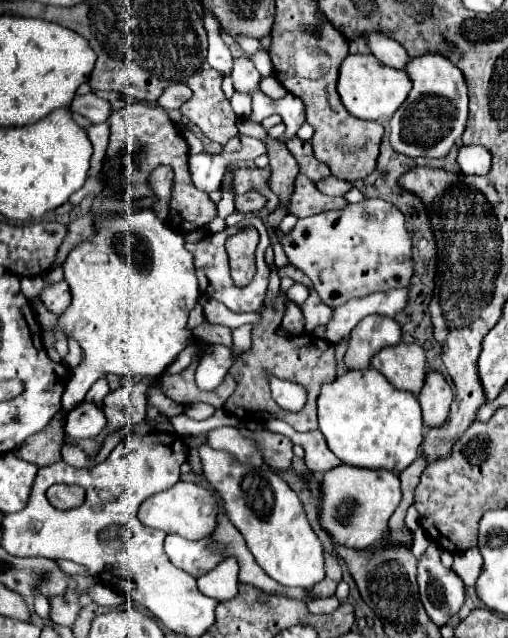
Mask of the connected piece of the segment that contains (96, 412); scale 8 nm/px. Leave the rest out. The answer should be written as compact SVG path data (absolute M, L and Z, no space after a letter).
M79 403L65 421L65 435L69 437L69 441L77 441L77 439L89 439L89 437L97 437L103 427L107 425L105 413L99 405L95 403Z

